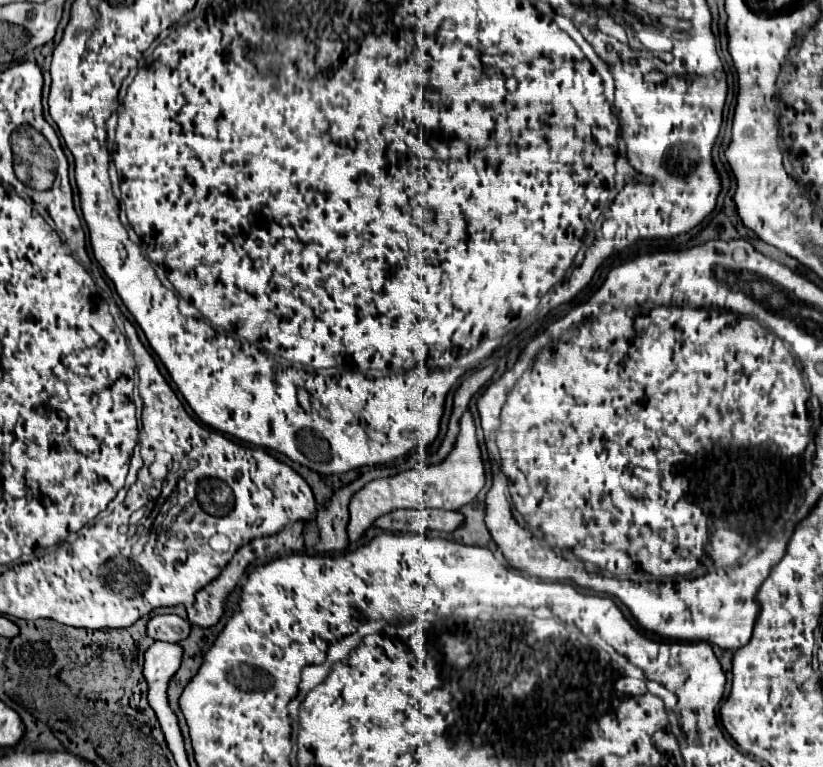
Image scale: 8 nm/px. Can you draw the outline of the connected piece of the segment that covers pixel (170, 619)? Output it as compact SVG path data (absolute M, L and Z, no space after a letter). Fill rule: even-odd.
M154 616L146 624L146 636L162 642L180 642L188 636L190 622L180 616Z

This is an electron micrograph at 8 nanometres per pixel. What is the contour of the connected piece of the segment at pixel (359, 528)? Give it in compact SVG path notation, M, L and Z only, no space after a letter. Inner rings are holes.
M464 412L460 418L460 432L458 432L454 450L440 464L436 464L436 466L420 464L420 466L400 472L396 476L372 480L350 498L350 504L348 504L350 520L348 520L348 528L346 528L350 534L350 542L358 542L364 536L364 532L374 524L376 518L380 518L382 514L388 514L392 510L398 510L398 508L458 510L476 498L476 494L484 488L484 480L486 480L484 464L482 464L480 448L476 442L476 426L474 426L472 414Z

